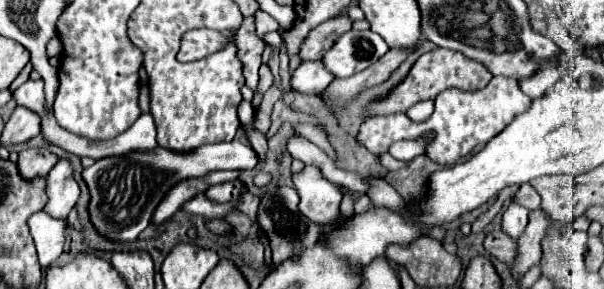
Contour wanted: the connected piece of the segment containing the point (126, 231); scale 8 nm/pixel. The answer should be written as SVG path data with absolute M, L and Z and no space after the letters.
M230 140L222 144L206 144L190 152L190 156L178 156L178 152L166 152L158 146L152 152L132 152L128 156L110 156L96 160L82 170L82 180L90 190L88 214L96 232L108 240L128 244L150 224L154 208L162 202L162 196L178 184L178 180L200 178L214 170L252 170L258 164L256 152L240 142Z

